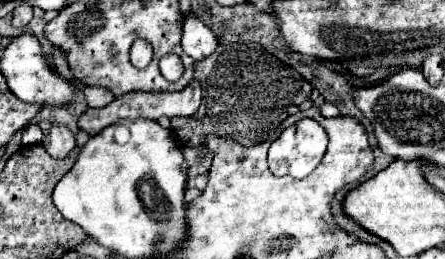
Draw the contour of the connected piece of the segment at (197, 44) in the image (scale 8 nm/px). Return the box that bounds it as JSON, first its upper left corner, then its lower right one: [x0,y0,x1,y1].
[182,16,218,60]

